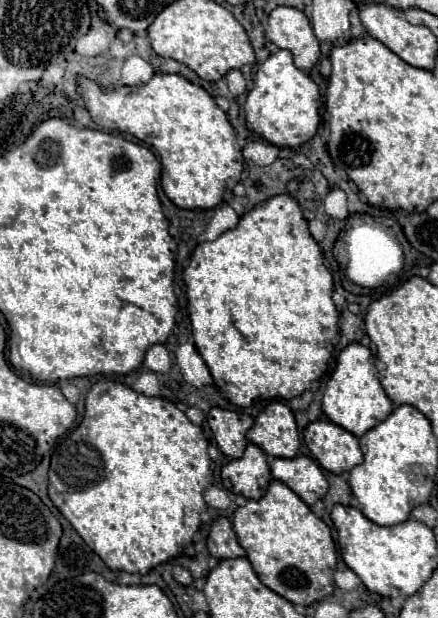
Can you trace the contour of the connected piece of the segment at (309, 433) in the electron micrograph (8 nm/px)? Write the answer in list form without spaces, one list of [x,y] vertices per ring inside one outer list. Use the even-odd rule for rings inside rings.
[[[314,421],[304,429],[304,443],[330,473],[346,473],[362,463],[358,439],[330,421]]]

